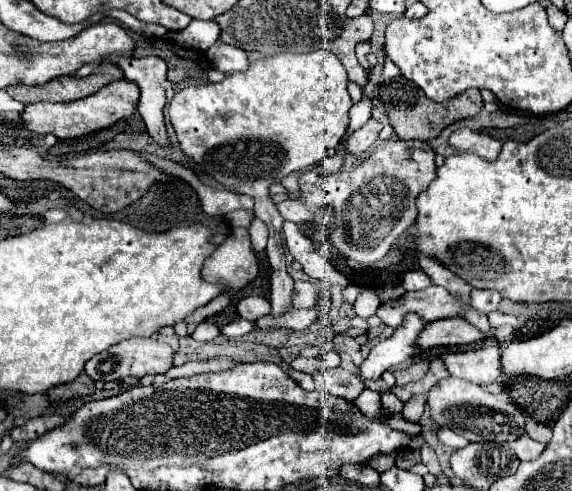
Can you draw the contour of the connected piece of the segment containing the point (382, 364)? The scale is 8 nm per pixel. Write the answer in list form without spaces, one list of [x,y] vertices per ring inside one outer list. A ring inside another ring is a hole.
[[[409,314],[409,318],[405,318],[405,322],[389,340],[381,340],[371,348],[369,356],[359,366],[361,380],[379,380],[385,370],[415,356],[419,352],[415,348],[415,338],[425,328],[425,324],[427,322],[423,322],[417,314]]]

